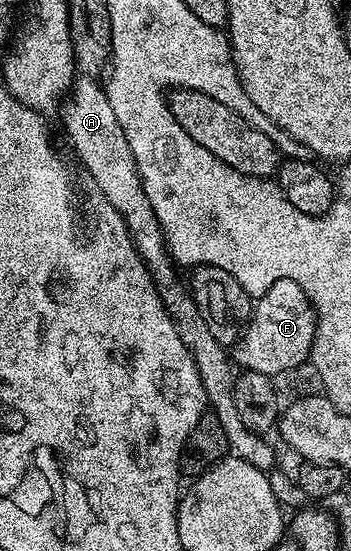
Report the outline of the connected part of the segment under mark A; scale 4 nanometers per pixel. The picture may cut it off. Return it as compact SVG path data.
M74 77L72 87L60 107L60 114L78 160L85 165L85 170L93 177L94 184L105 193L105 198L109 201L106 203L127 224L129 234L133 237L133 246L153 277L153 283L157 286L165 311L171 316L173 327L177 329L179 340L183 340L195 360L199 380L205 389L208 409L218 417L219 424L223 426L229 441L229 450L236 457L247 460L247 464L255 468L266 472L274 469L272 448L265 443L266 439L262 435L251 432L251 428L243 424L239 411L235 408L233 399L235 370L227 357L226 347L221 346L219 340L215 340L215 336L211 336L211 328L199 312L197 301L183 285L183 278L181 282L180 276L177 275L178 267L169 252L169 243L166 242L159 220L151 208L151 200L147 200L147 192L141 183L141 173L135 164L135 156L131 156L131 146L123 136L123 128L119 120L115 120L115 112L111 108L111 100L105 95L104 85L96 78Z

